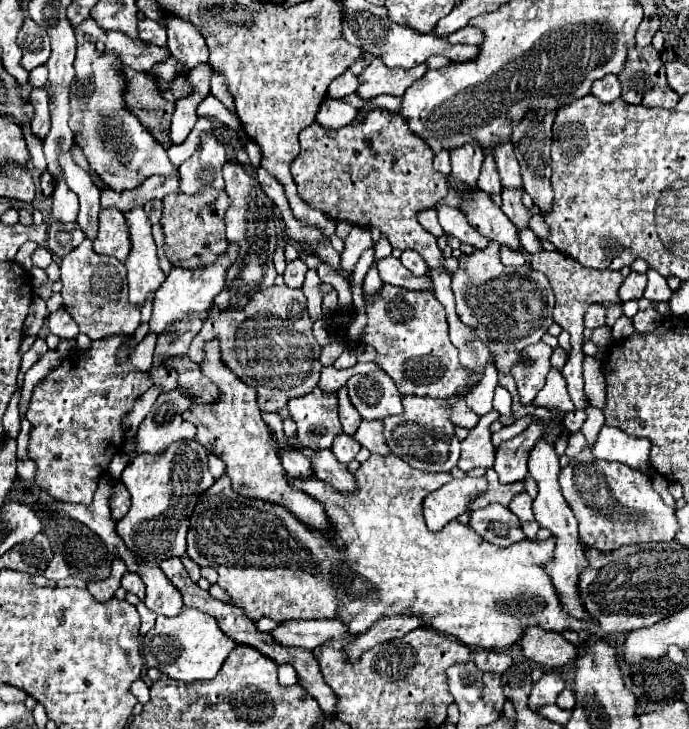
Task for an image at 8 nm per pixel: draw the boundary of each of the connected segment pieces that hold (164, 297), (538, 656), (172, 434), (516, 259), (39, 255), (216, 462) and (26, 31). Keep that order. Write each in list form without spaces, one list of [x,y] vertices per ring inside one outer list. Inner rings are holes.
[[[228,244],[226,252],[220,254],[210,266],[200,266],[200,268],[192,268],[192,270],[172,268],[170,274],[166,276],[164,284],[160,286],[160,290],[156,290],[154,312],[152,312],[152,318],[150,318],[150,330],[154,330],[156,334],[160,334],[160,332],[164,332],[174,320],[182,318],[184,314],[210,310],[216,294],[224,288],[226,272],[228,272],[228,268],[232,266],[232,262],[236,262],[236,258],[238,258],[238,246],[236,246],[236,244]]]
[[[536,626],[524,630],[520,646],[528,660],[544,668],[562,668],[576,658],[576,646],[564,640],[562,634],[540,630]]]
[[[182,390],[162,392],[152,404],[152,418],[144,418],[138,428],[138,454],[158,454],[176,440],[192,440],[196,436],[196,426],[180,418],[186,410],[190,410],[190,406],[192,398],[186,396]]]
[[[500,246],[500,258],[502,258],[504,266],[524,266],[526,264],[524,254],[520,254],[508,246]]]
[[[38,246],[38,248],[34,250],[34,254],[32,254],[32,262],[34,262],[34,266],[38,266],[38,268],[46,268],[46,266],[52,262],[52,254],[50,254],[44,246]]]
[[[208,452],[208,462],[210,462],[210,474],[212,474],[214,478],[220,478],[220,476],[224,474],[224,470],[226,470],[224,462],[222,462],[218,456],[214,456],[212,452]]]
[[[32,18],[24,20],[24,26],[18,34],[18,46],[22,48],[22,66],[30,72],[36,66],[42,66],[50,58],[50,42],[44,28],[38,26]]]

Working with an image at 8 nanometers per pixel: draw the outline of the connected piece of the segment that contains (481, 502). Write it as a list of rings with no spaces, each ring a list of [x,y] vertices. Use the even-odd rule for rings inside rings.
[[[492,468],[486,470],[486,480],[488,480],[486,492],[484,492],[482,496],[478,496],[478,498],[468,506],[468,510],[478,510],[478,508],[484,508],[484,506],[494,504],[494,502],[498,502],[498,504],[502,504],[502,506],[508,506],[508,502],[510,502],[520,490],[524,490],[524,484],[522,484],[522,482],[502,484]]]

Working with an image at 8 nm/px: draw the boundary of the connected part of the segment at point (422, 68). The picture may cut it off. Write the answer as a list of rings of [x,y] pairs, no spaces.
[[[374,58],[370,66],[358,76],[360,88],[358,94],[368,100],[378,94],[392,94],[402,96],[416,80],[420,80],[426,72],[426,64],[418,64],[410,70],[404,68],[388,68],[380,58]]]

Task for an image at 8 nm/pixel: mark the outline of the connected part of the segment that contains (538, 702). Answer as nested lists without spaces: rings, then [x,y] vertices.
[[[546,672],[538,682],[534,682],[528,704],[532,710],[536,710],[538,706],[546,706],[546,704],[556,704],[556,696],[564,690],[566,680],[564,674],[552,674]]]

